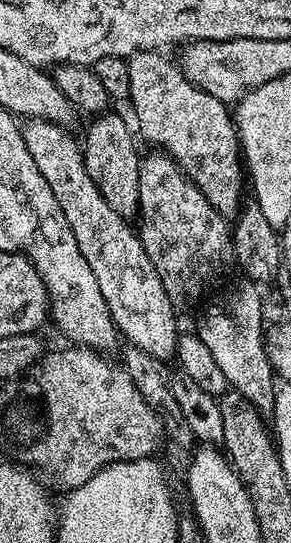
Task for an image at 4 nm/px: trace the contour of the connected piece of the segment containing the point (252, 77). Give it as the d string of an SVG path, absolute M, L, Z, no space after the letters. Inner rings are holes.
M195 40L182 47L181 71L200 90L226 104L238 101L248 90L273 80L273 40Z

